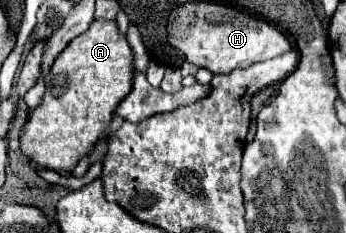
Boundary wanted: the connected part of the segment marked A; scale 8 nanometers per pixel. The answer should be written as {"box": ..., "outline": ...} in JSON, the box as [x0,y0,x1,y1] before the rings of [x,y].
{"box":[19,20,135,172],"outline":[[[93,20],[91,28],[85,34],[73,38],[49,68],[45,76],[45,96],[41,98],[41,104],[33,112],[29,112],[19,136],[23,156],[27,156],[35,168],[71,172],[77,160],[89,154],[93,144],[99,140],[101,132],[111,124],[117,104],[129,94],[135,70],[131,60],[133,52],[127,40],[119,34],[117,24],[105,20]]]}

